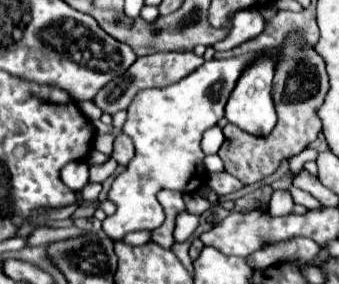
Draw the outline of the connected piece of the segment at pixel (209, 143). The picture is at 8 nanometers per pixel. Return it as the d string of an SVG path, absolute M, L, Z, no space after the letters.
M210 127L204 137L202 137L202 151L206 155L214 155L218 153L218 149L222 147L224 143L224 135L222 135L222 129L220 127Z

